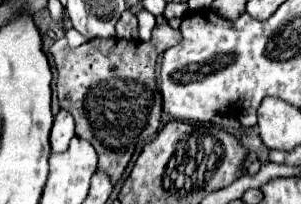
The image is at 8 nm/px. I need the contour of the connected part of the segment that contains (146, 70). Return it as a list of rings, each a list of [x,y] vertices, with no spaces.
[[[157,18],[153,40],[121,40],[93,38],[77,48],[69,48],[65,38],[51,46],[57,62],[57,94],[59,104],[75,118],[79,138],[91,142],[99,156],[99,170],[117,184],[125,172],[137,142],[153,138],[161,126],[161,92],[155,82],[157,56],[181,40],[181,32],[173,30],[165,18]]]

